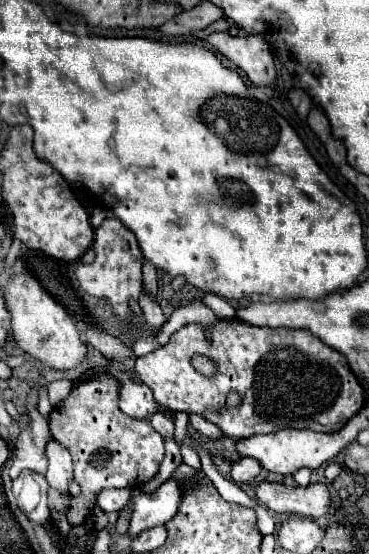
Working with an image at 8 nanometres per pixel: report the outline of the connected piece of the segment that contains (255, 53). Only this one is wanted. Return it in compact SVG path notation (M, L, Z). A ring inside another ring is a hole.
M229 32L209 34L209 44L247 72L253 84L271 84L277 78L271 46L259 34L231 36Z

